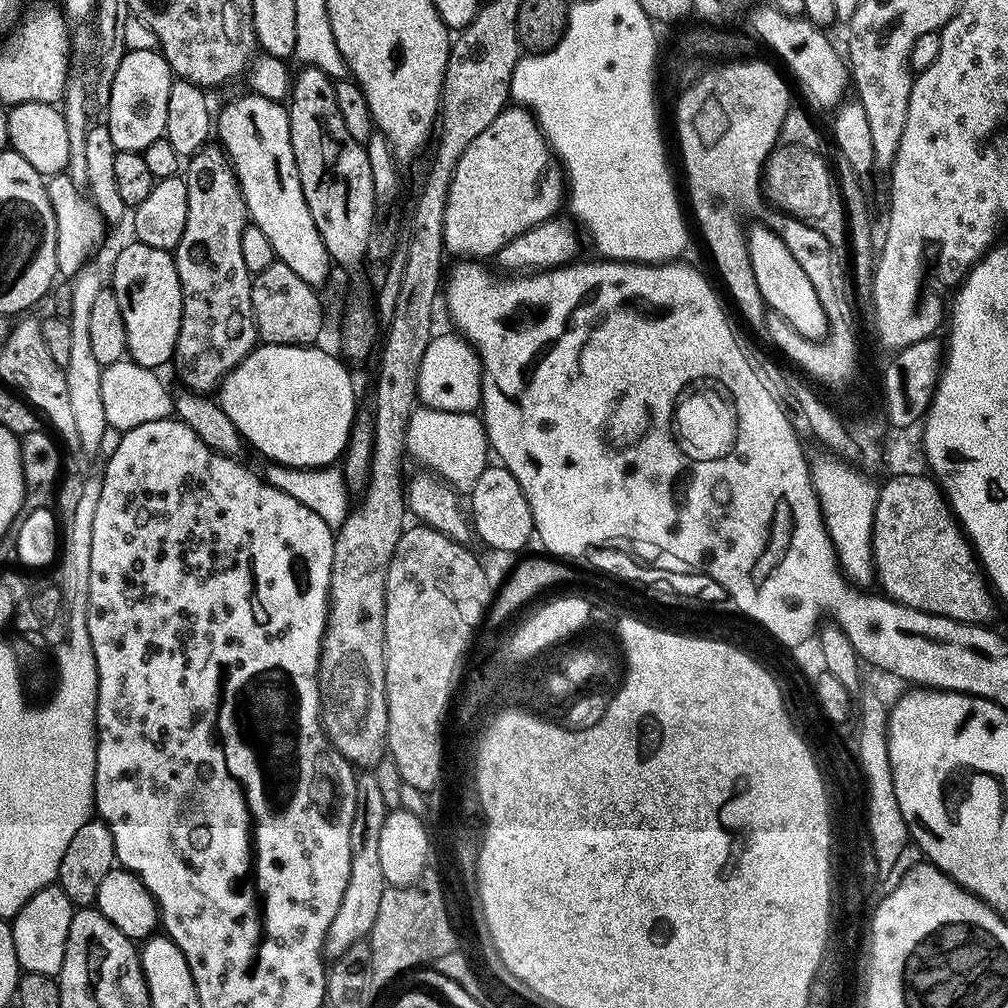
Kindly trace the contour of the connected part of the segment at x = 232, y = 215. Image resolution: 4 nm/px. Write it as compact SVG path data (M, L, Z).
M212 147L199 148L183 169L186 198L190 198L190 210L186 210L186 230L182 230L182 238L174 249L184 299L174 365L176 364L176 372L184 383L181 385L187 391L201 394L215 393L225 374L237 368L258 344L252 309L253 273L249 272L246 266L246 258L242 258L242 234L250 224L248 207L227 152L223 147Z

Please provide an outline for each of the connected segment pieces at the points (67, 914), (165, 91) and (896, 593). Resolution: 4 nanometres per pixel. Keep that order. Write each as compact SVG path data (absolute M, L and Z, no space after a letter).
M49 886L38 890L38 894L34 894L34 898L30 898L26 906L22 906L20 913L12 917L10 923L14 938L14 954L25 973L59 977L62 958L66 958L66 938L70 934L73 911L74 906L70 898L66 898L63 888Z
M129 50L120 62L111 96L106 105L106 123L112 136L113 146L119 152L141 152L152 141L163 137L166 109L174 73L163 53L155 50Z
M897 473L890 478L879 487L872 536L875 577L879 589L889 599L910 605L912 609L921 609L936 616L962 621L963 624L989 625L996 614L997 597L993 594L987 577L976 559L975 549L967 533L954 516L939 484L926 474Z

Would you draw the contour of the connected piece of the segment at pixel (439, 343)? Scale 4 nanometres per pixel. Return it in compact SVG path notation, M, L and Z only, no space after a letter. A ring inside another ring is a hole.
M437 333L427 344L419 366L416 393L423 407L454 413L475 413L481 407L481 360L459 333Z

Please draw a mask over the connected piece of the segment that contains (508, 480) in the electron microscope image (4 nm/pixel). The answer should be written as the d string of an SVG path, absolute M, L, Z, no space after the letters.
M487 466L474 482L470 498L472 512L470 523L475 535L481 536L496 552L523 553L531 540L534 540L530 502L526 502L526 494L522 494L522 486L518 486L518 478L510 474L503 466Z

